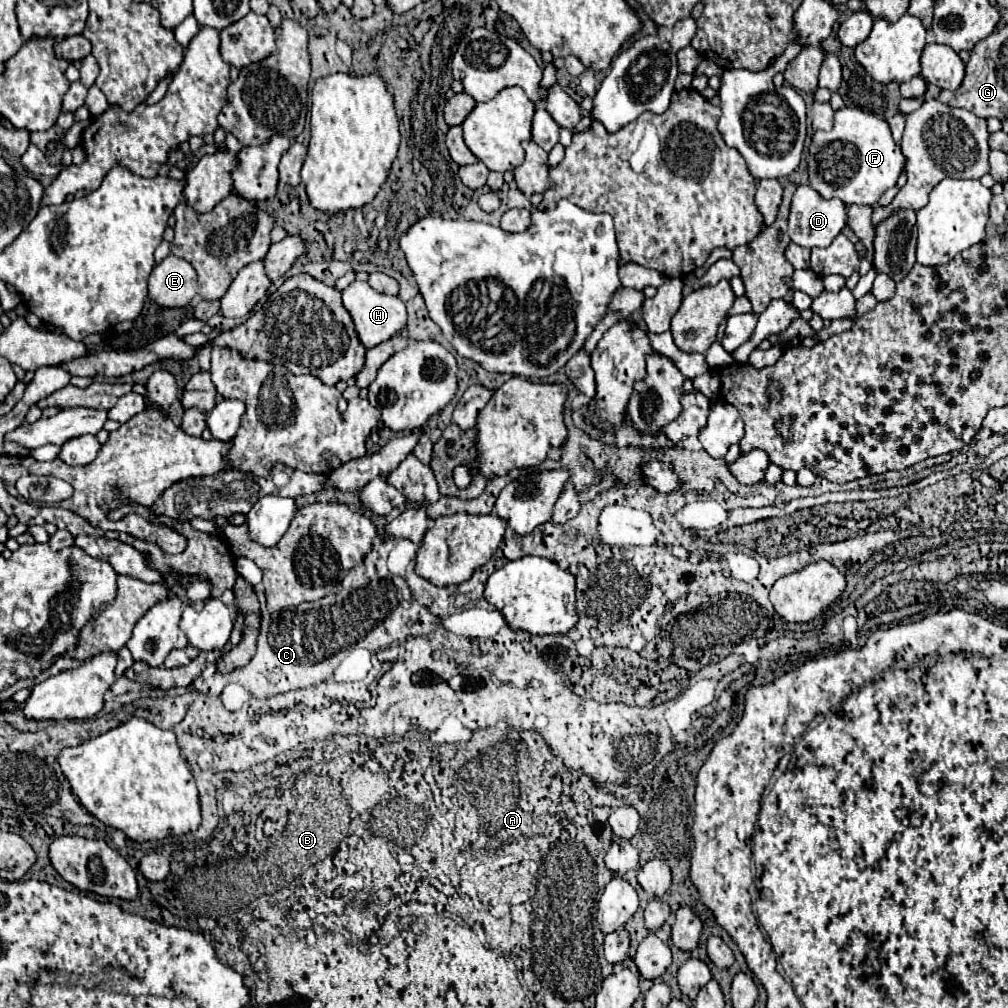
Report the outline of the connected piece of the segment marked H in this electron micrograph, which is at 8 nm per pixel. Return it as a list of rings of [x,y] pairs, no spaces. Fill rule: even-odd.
[[[353,281],[347,289],[341,291],[341,295],[343,295],[343,305],[351,313],[359,339],[365,347],[375,347],[387,341],[389,337],[393,337],[395,331],[399,331],[407,323],[407,311],[403,301],[399,297],[377,293],[375,289],[371,289],[367,281]]]

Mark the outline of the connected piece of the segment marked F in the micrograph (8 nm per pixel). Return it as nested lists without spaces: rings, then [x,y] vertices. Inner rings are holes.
[[[843,107],[835,111],[833,129],[815,131],[807,157],[809,185],[825,199],[837,197],[845,205],[875,205],[889,187],[895,187],[905,165],[907,157],[899,143],[895,143],[889,123],[859,107]]]

